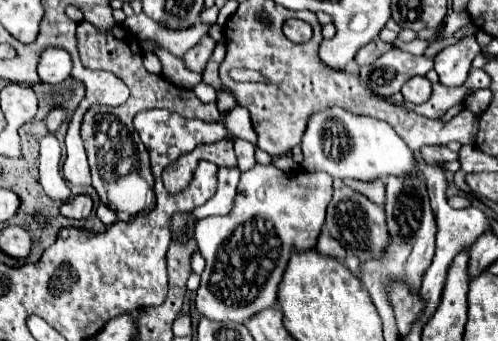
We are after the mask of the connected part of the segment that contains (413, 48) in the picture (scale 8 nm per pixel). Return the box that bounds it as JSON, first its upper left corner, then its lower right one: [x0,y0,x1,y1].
[392,40,428,56]

